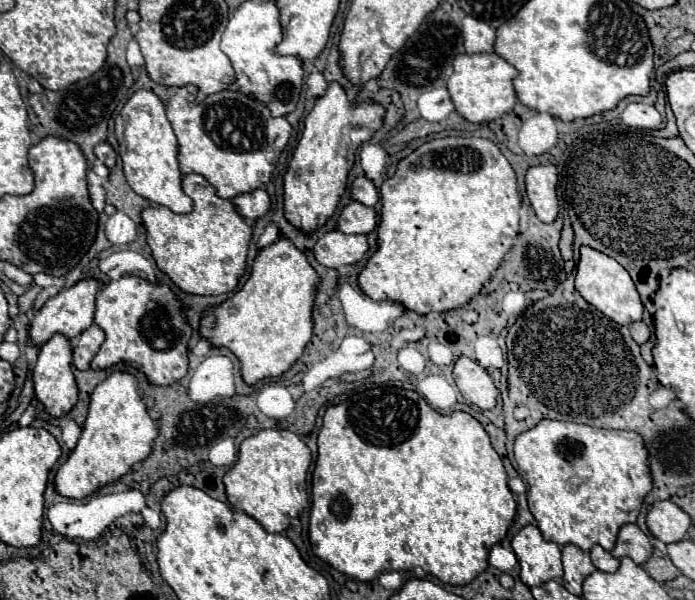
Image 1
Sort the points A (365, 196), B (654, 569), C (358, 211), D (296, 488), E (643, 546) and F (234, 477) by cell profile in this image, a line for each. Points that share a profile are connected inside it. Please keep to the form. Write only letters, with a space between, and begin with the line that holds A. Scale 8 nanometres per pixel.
A
B
C
D F
E

